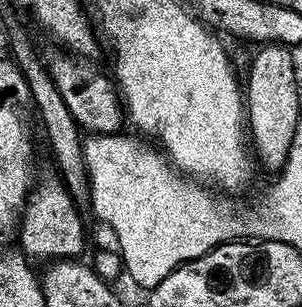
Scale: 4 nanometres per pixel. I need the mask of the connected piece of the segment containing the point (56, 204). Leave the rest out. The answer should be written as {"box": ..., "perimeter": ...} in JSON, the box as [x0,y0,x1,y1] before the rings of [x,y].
{"box":[20,179,86,261],"perimeter":[[[57,179],[54,180],[46,180],[42,185],[39,183],[31,191],[26,207],[22,209],[20,233],[22,232],[23,249],[21,248],[21,251],[31,261],[73,260],[81,257],[83,255],[81,252],[86,248],[86,240],[82,237],[84,216],[75,207],[65,185]]]}

